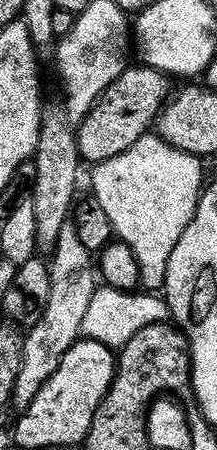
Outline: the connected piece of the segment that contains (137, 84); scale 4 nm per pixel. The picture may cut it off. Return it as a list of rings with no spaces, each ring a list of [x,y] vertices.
[[[144,64],[124,65],[121,76],[97,96],[93,108],[77,126],[79,157],[84,163],[104,162],[125,152],[138,138],[156,125],[159,113],[172,97],[172,79],[155,67]]]

